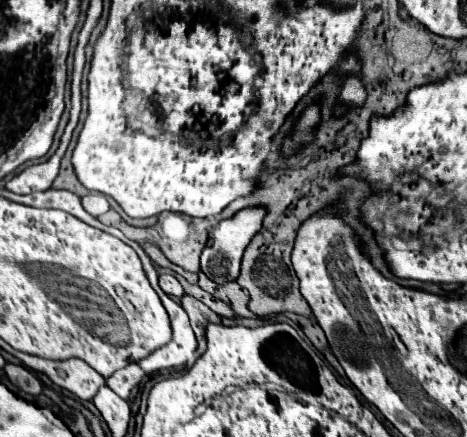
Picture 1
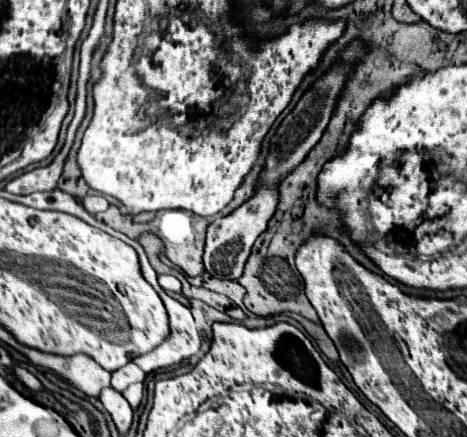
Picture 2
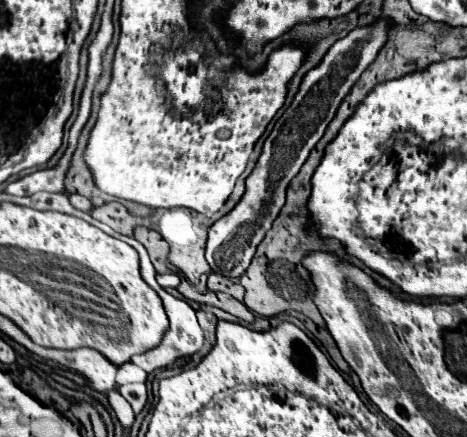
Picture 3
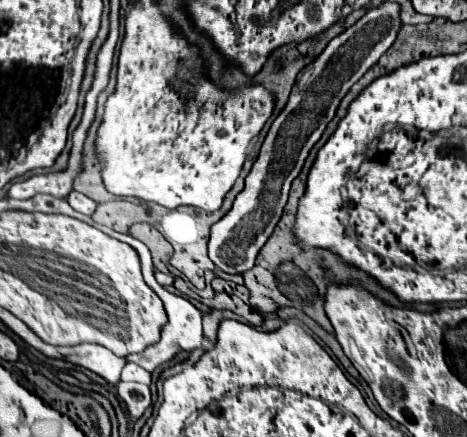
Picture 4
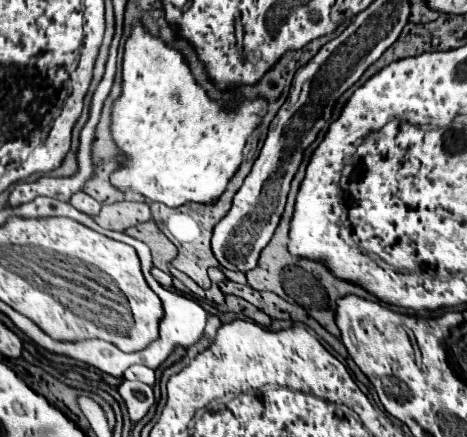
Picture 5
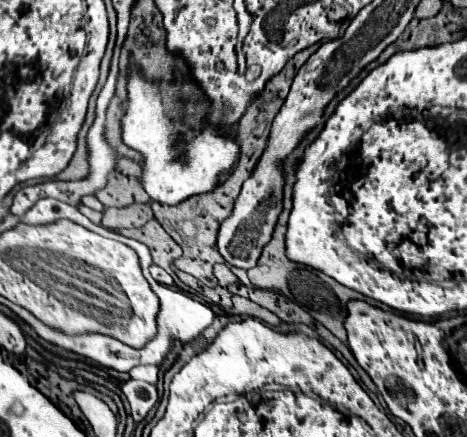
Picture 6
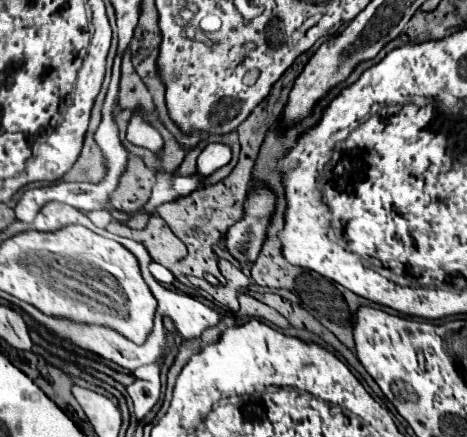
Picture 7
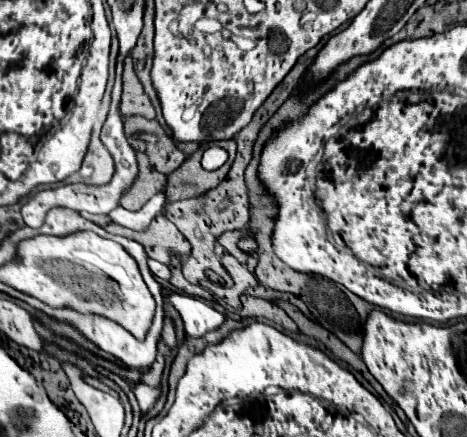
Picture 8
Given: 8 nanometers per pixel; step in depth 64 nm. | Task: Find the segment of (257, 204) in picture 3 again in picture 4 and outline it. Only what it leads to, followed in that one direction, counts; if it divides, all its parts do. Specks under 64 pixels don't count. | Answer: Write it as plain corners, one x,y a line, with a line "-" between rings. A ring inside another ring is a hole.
394,2
372,8
362,20
330,40
316,62
298,74
286,108
272,122
260,156
246,176
244,190
236,196
232,210
210,228
208,256
218,270
226,274
244,274
254,266
260,248
282,216
292,180
300,174
308,152
320,140
328,122
334,118
340,100
396,40
396,34
402,26
398,14
400,6

